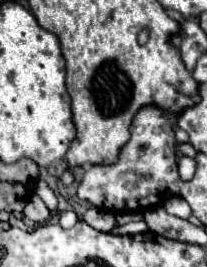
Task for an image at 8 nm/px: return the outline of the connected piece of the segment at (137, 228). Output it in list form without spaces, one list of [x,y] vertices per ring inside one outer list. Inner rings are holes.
[[[135,221],[135,223],[127,223],[123,227],[115,227],[113,233],[123,233],[123,235],[137,235],[143,233],[147,229],[147,225],[143,221]]]

